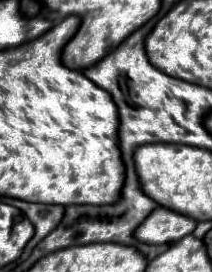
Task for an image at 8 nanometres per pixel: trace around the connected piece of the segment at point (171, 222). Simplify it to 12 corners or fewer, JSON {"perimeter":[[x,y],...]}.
{"perimeter":[[158,206],[136,238],[166,244],[192,234],[196,222]]}

